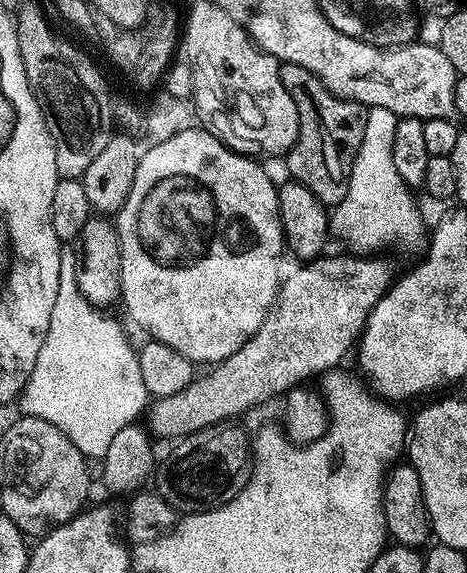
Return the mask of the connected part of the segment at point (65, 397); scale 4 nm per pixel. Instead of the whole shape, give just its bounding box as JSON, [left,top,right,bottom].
[21,244,148,460]

